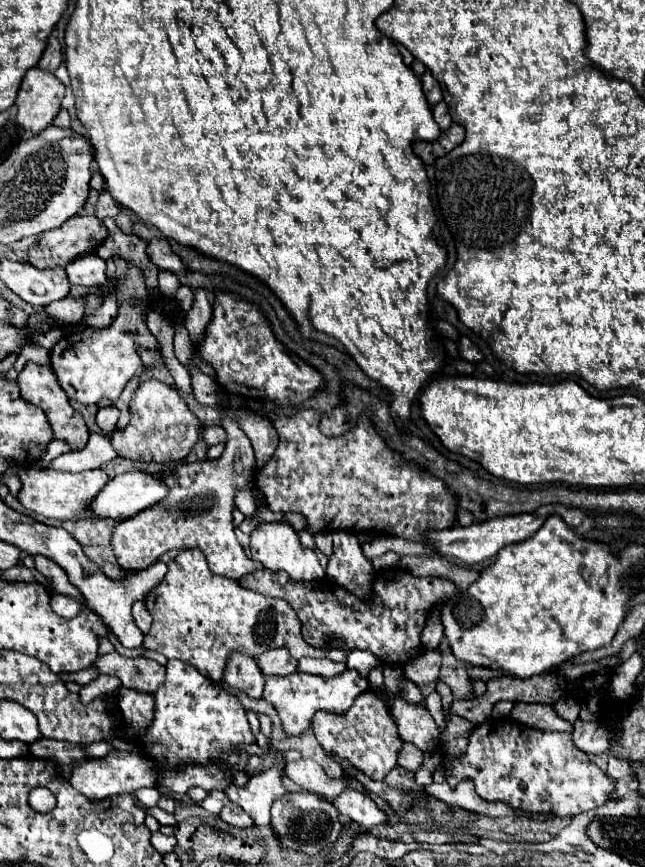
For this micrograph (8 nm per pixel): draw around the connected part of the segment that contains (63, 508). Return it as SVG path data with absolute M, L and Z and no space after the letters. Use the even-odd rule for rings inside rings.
M24 467L20 469L20 481L22 491L18 495L18 501L38 515L50 517L50 519L64 519L64 521L76 521L90 513L94 497L104 489L104 485L110 481L110 477L102 469L94 471L82 471L82 473L62 473L62 471L50 471L50 469L34 469Z

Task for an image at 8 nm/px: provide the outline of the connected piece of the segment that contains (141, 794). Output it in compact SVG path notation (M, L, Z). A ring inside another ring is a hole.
M152 787L152 789L138 789L134 795L136 795L136 799L138 799L144 807L154 807L154 805L158 803L158 799L160 799L160 793L158 793L156 787Z

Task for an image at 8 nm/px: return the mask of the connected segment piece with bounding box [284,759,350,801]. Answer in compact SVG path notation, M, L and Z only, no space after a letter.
M300 759L294 763L286 763L284 773L296 785L306 785L306 791L314 791L316 795L320 795L328 801L332 801L334 795L338 797L338 793L348 789L348 785L350 785L350 779L346 775L342 776L342 779L332 781L324 773L324 769L312 759Z

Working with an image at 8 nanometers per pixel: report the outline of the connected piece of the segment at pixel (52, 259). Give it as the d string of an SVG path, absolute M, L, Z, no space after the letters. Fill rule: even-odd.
M72 217L68 219L60 229L52 229L48 233L42 233L38 237L38 243L34 243L28 251L28 261L36 269L54 269L54 267L66 267L70 261L74 261L78 255L94 251L98 243L102 243L108 237L106 225L98 217Z

